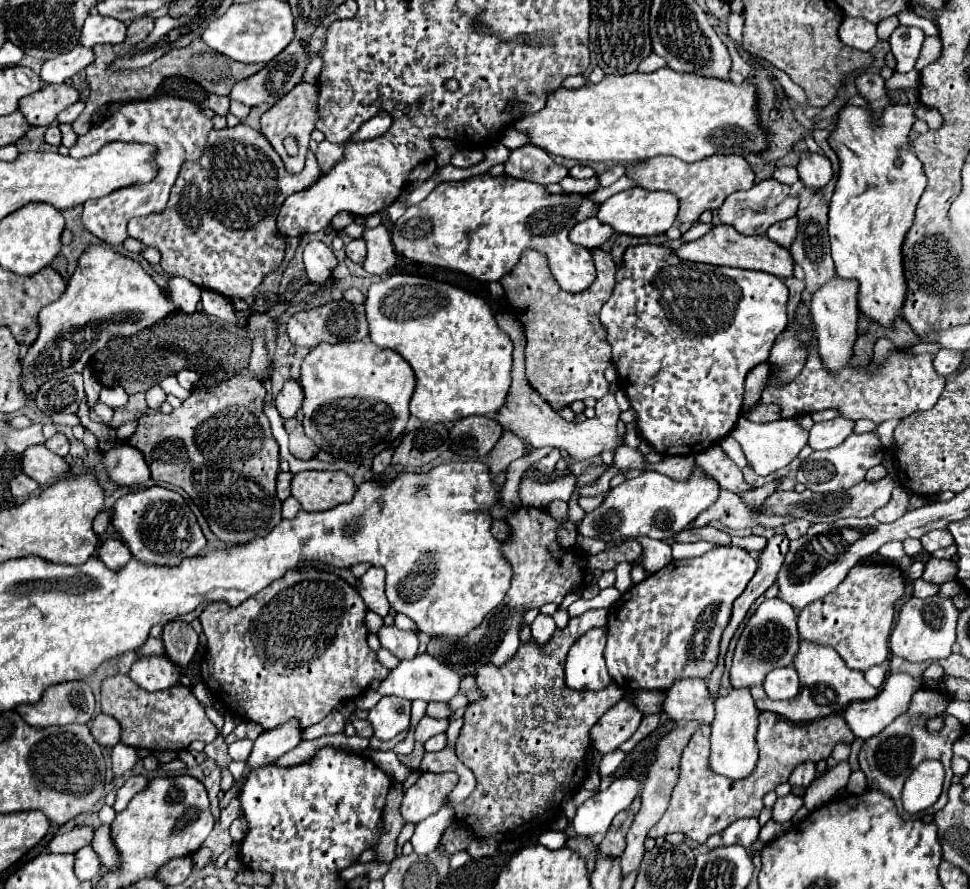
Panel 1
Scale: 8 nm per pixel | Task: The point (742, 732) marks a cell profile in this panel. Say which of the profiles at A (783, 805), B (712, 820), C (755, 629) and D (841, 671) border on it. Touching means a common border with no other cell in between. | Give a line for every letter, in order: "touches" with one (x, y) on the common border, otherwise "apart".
A: apart
B: touches (727, 776)
C: touches (741, 687)
D: touches (753, 700)

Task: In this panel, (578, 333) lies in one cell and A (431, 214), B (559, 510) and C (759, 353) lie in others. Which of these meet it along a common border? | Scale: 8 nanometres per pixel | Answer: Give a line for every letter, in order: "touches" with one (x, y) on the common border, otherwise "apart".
A: touches (551, 271)
B: apart
C: touches (599, 315)

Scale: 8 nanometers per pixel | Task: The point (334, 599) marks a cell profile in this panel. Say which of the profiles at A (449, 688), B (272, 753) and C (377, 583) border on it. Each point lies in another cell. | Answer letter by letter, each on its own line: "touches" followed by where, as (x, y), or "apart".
A: touches (361, 694)
B: touches (286, 722)
C: touches (362, 599)

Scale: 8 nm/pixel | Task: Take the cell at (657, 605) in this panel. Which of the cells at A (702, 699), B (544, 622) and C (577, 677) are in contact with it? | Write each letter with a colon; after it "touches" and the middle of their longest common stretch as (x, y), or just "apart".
A: touches (684, 678)
B: apart
C: touches (603, 654)

